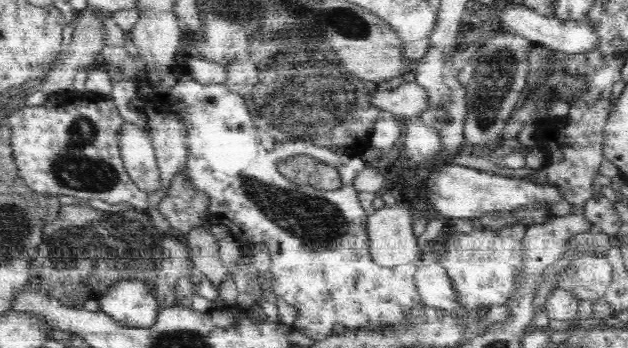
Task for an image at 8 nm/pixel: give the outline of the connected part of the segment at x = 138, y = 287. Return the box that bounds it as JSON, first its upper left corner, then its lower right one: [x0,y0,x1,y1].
[100,280,161,328]

